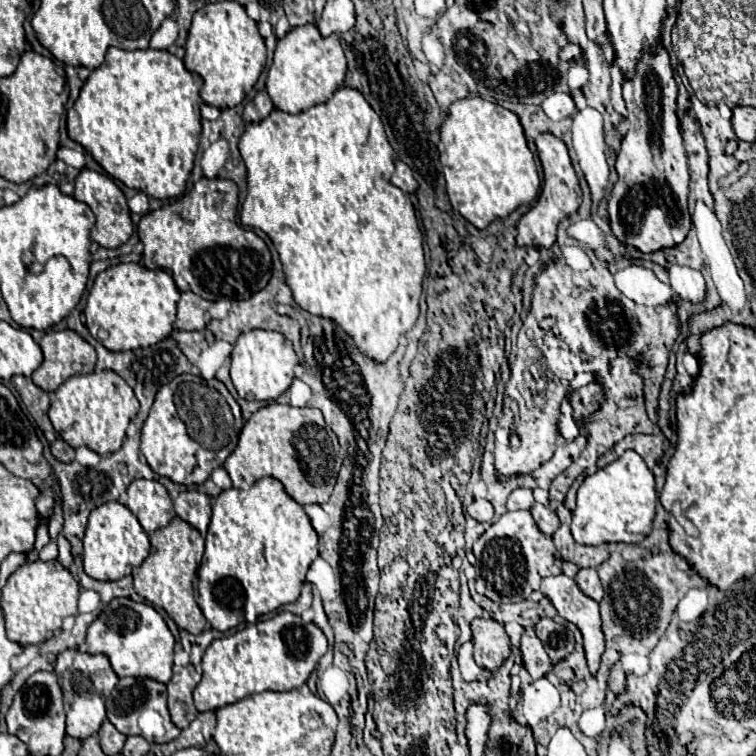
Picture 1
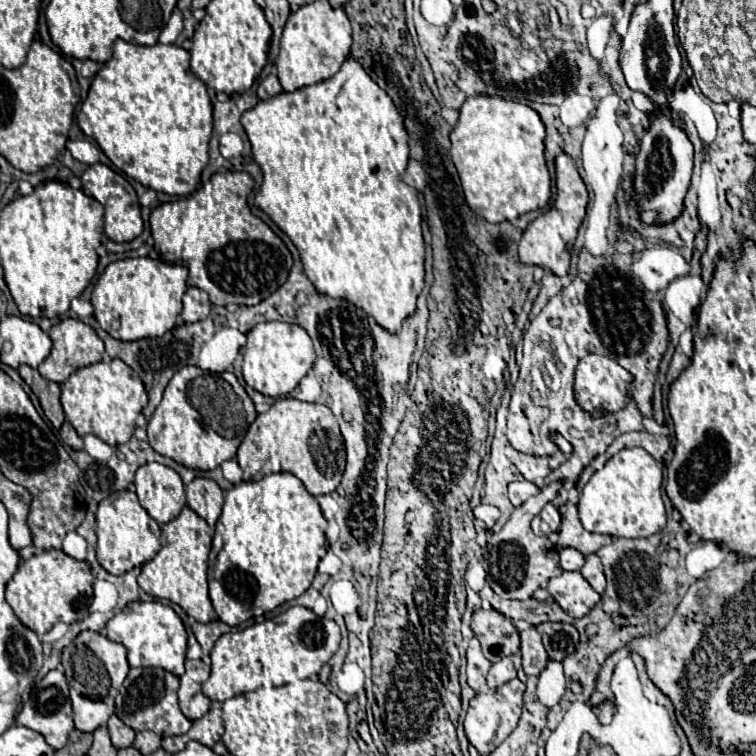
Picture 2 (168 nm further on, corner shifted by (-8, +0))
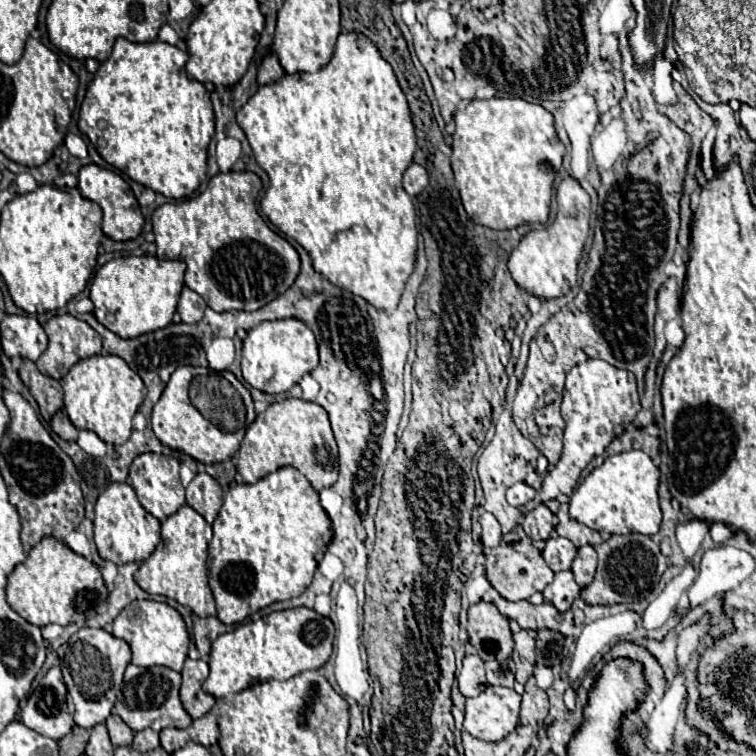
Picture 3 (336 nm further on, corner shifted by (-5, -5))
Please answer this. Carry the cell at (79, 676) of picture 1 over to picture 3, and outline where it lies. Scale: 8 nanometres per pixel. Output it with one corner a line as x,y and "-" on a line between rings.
85,627
71,635
67,641
67,651
61,655
61,669
65,673
67,691
75,703
75,723
79,727
91,729
103,723
115,705
117,691
123,683
123,671
131,661
131,649
127,641
113,637
105,629

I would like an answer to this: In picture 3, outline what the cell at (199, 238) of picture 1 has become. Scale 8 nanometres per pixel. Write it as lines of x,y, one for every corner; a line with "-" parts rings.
251,171
217,173
205,193
179,203
165,203
153,213
153,233
159,259
181,259
187,263
187,287
197,291
213,311
255,311
285,293
299,275
301,261
295,247
279,233
271,231
257,213
255,199
261,179

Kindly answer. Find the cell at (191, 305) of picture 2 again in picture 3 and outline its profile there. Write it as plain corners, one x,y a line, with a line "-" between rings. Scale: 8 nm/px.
185,287
181,291
177,313
179,313
179,317
181,317
183,323
197,323
197,321
201,321
205,307
207,307
207,303
193,289

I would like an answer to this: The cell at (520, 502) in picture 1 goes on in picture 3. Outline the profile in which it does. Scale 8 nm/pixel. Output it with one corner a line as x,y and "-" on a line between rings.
515,483
515,485
511,485
507,489
507,501
509,501
509,505
519,507
519,509
523,505
527,505
527,501
531,501
535,495
537,495
537,491
533,487
529,487
527,483

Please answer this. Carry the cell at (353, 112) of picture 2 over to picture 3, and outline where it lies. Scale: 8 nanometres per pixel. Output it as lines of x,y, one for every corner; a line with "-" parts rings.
341,31
335,43
335,51
329,59
329,63
315,71
315,73
285,73
279,77
279,81
261,85
257,93
239,109
237,113
237,123
245,131
249,145
255,153
257,163
267,171
271,185
265,197
261,199
261,209
269,217
269,221
287,237
293,237
313,259
315,271
319,271
325,279
329,279
333,285
347,289
363,299
367,299
371,305
377,309
395,309
399,303
399,297
403,293
403,285
409,279
413,265
415,265
415,251
417,251
417,225
415,225
415,207
411,197
405,193
401,185
401,177
409,163
413,163
413,153
417,147
417,137
415,137
415,127
411,121
411,113
407,107
405,93
401,91
397,77
391,69
391,65
381,57
379,49
375,47
373,41
363,37
361,33
347,33

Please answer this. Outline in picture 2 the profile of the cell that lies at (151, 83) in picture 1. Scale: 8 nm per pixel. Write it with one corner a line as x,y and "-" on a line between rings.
116,40
114,56
94,76
88,98
78,112
80,130
98,142
108,160
146,188
170,196
194,192
204,166
208,164
208,142
212,136
212,104
206,84
190,72
190,54
176,46
138,46

